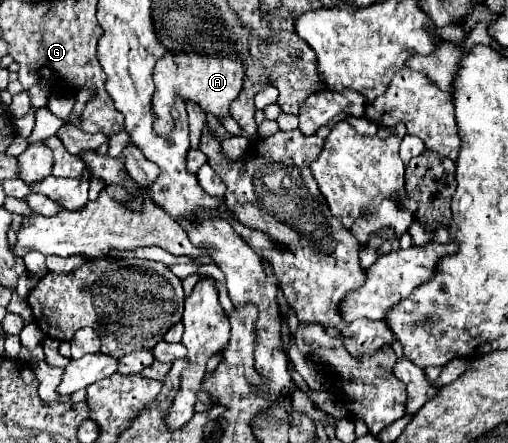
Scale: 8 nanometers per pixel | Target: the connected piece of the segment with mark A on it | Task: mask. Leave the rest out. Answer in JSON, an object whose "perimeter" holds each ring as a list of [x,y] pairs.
{"perimeter":[[[170,51],[158,59],[154,67],[154,113],[156,113],[156,131],[166,135],[172,131],[174,123],[170,117],[170,107],[174,103],[174,93],[180,95],[184,101],[198,103],[206,113],[214,113],[216,117],[228,115],[228,105],[238,97],[244,81],[244,67],[238,55],[170,55]]]}

